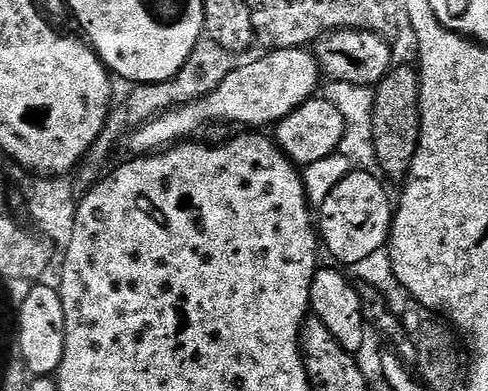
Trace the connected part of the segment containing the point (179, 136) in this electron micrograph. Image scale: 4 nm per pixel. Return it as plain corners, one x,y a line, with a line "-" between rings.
305,48
276,50
267,52
262,56
264,57
244,66
241,64
230,71
228,77
212,93
206,94
203,98
196,100
196,102
186,103
182,107
174,107
170,111
165,111
161,115
148,120
141,127
131,130
126,142
129,143
134,151
132,153
143,155
157,152
172,144
191,138
193,136
191,134
197,131
198,125
212,121
230,120
242,125
248,125
250,127
247,128
250,129
264,129
262,127
266,125
272,127
315,96
320,85
318,79
321,79
322,73
313,54
309,50

